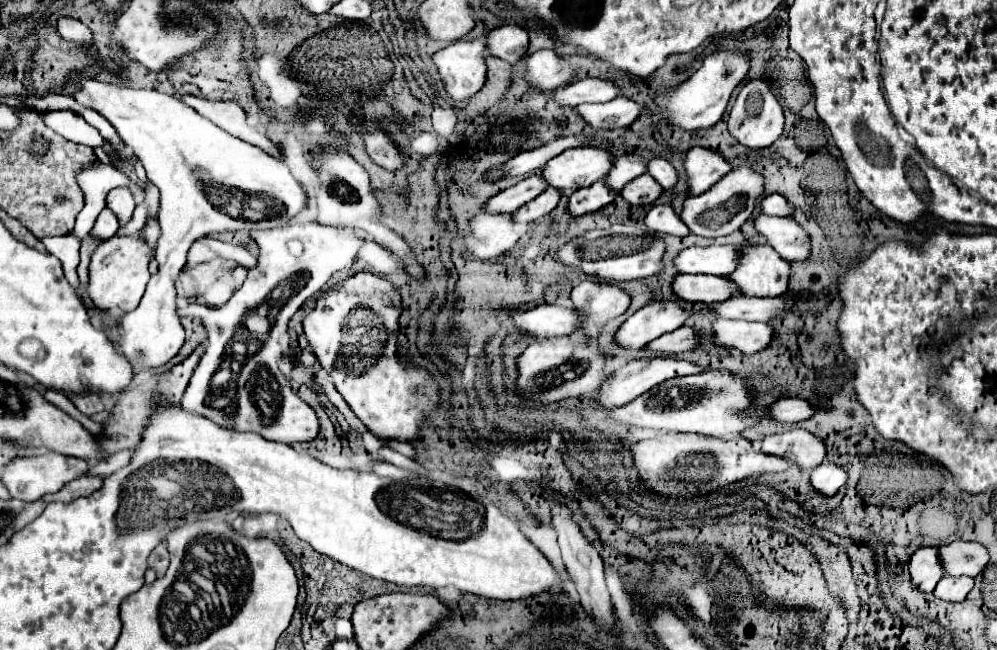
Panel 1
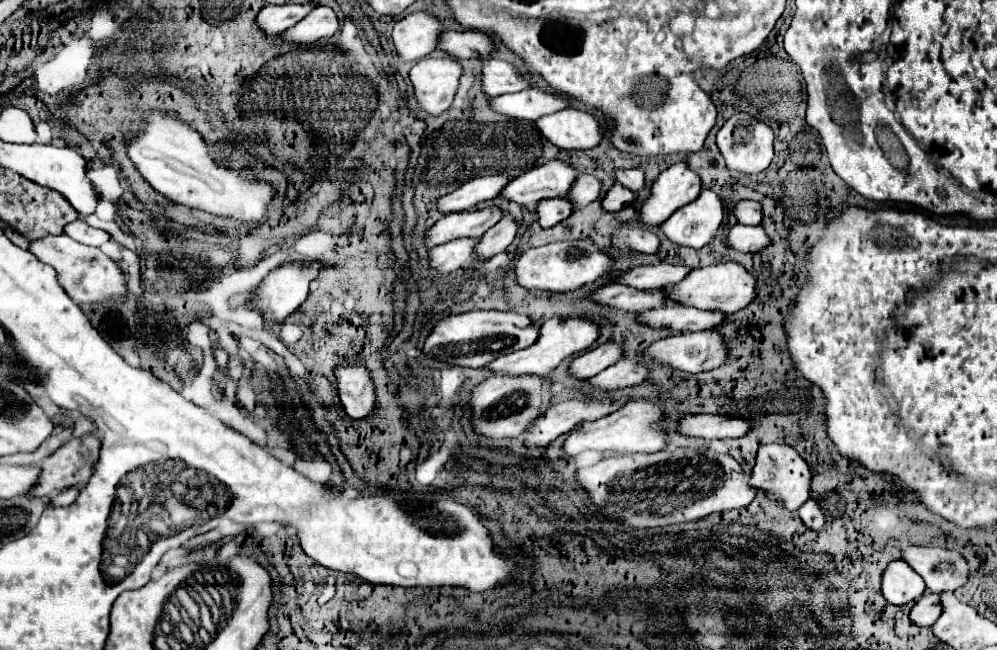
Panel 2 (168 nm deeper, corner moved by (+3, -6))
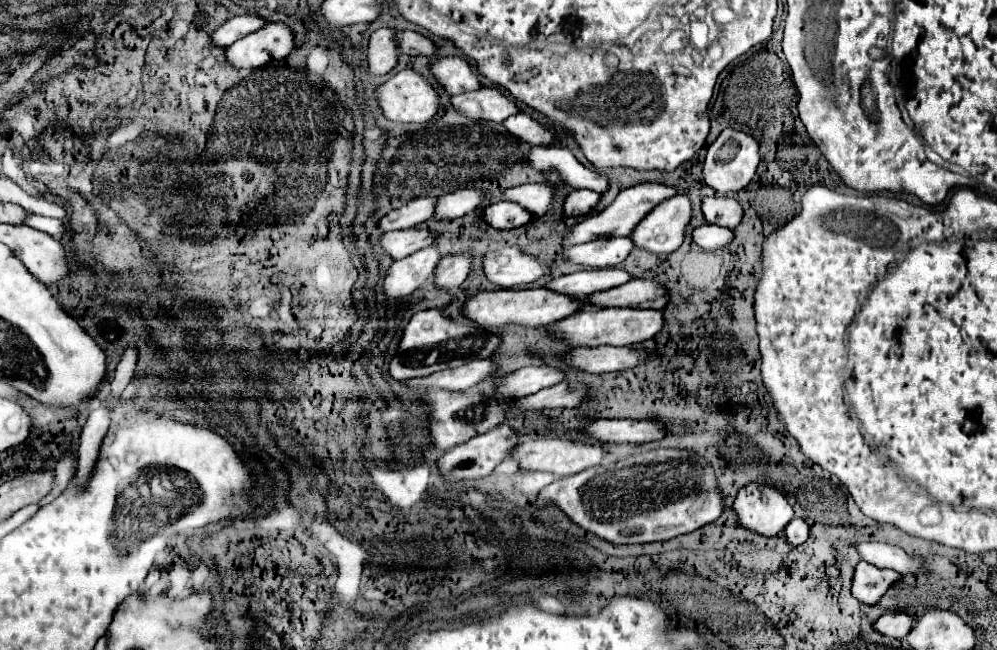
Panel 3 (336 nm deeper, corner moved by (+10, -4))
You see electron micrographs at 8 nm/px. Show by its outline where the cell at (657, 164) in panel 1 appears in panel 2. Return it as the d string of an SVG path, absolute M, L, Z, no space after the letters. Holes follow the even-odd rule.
M630 168L630 170L618 170L616 172L616 182L624 184L626 188L640 192L646 186L646 176L642 168Z

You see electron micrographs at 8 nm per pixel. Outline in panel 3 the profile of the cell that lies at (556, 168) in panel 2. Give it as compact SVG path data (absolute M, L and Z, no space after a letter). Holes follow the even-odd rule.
M457 190L437 198L433 220L455 220L473 212L483 198L483 190Z

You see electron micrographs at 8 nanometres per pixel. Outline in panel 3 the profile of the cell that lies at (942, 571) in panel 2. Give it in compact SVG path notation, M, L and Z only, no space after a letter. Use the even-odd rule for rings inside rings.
M861 542L855 548L865 562L869 562L877 568L891 568L899 574L907 574L907 570L911 570L911 566L919 566L919 562L911 562L911 558L907 558L907 554L903 554L903 550L899 550L897 546L891 546L891 544Z

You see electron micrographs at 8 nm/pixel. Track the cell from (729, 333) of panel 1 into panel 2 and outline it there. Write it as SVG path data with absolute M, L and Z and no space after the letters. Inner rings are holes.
M720 330L682 332L658 340L648 348L648 358L656 358L684 372L708 372L720 368L730 358L730 348Z

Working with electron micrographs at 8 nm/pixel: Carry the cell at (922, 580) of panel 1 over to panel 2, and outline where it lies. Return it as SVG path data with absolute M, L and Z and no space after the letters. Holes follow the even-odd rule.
M904 560L890 562L882 576L882 594L896 606L916 602L926 590L924 580Z

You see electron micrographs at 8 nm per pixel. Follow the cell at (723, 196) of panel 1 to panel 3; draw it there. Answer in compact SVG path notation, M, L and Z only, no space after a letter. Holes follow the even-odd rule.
M671 196L657 204L631 232L631 240L637 248L653 254L675 252L685 234L685 226L691 218L691 202L687 196Z

